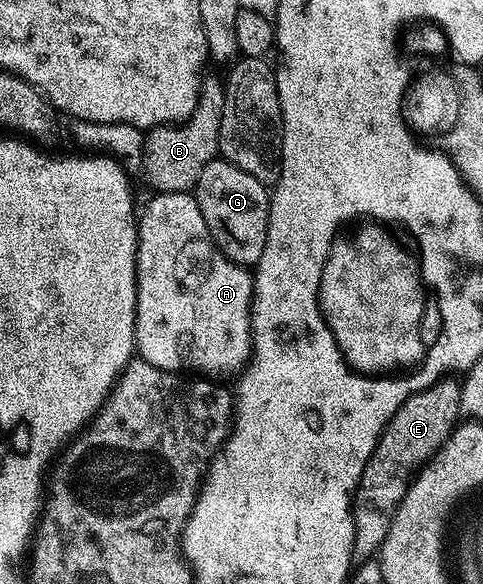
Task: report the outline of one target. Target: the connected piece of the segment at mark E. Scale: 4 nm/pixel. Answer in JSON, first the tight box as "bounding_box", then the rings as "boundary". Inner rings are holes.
{"bounding_box":[351,377,463,555],"boundary":[[[458,377],[438,378],[433,385],[409,395],[405,404],[397,408],[397,412],[383,429],[383,435],[361,472],[355,486],[355,497],[351,500],[356,555],[374,555],[382,546],[389,532],[391,516],[407,491],[407,483],[419,467],[438,452],[441,444],[460,421],[462,392],[463,387]]]}

